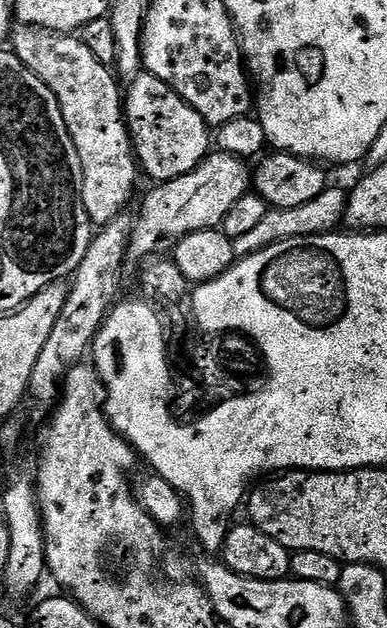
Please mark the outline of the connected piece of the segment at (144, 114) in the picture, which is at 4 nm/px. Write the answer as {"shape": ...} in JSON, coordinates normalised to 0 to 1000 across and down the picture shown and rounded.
{"shape":[[[364,113],[333,135],[320,178],[359,268],[370,274],[375,269],[403,291],[499,275],[543,242],[543,201],[419,126]]]}

